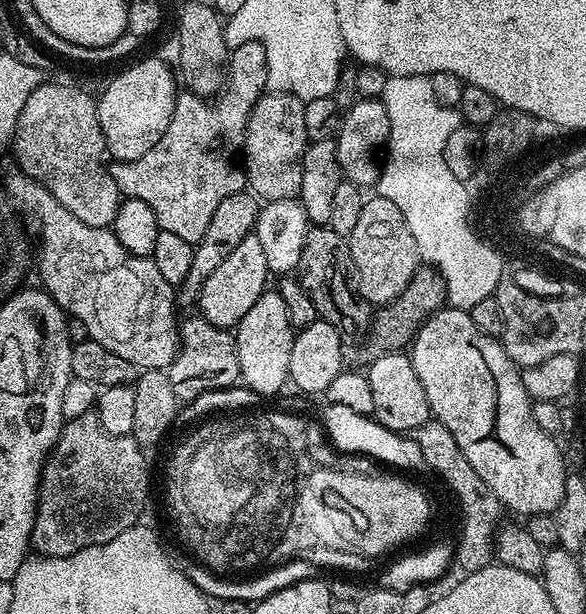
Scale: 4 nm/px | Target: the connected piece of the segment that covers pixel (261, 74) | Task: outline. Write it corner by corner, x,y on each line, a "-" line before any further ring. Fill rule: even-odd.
251,40
238,44
231,51
230,65
226,70
228,91
225,94
217,93
211,100
191,92
177,93
174,112
161,130
160,137
142,156
113,161
107,167
110,181
118,187
121,195
142,200
142,204
146,204
146,208
154,212
159,229
174,232
174,236
182,236
182,240
187,242
199,243
221,198
245,185
246,179
243,173
238,169
237,163
235,166
232,161
235,158
237,161
244,145
244,129
248,123
248,113
261,94
265,93
267,85
266,48
262,48
260,42

